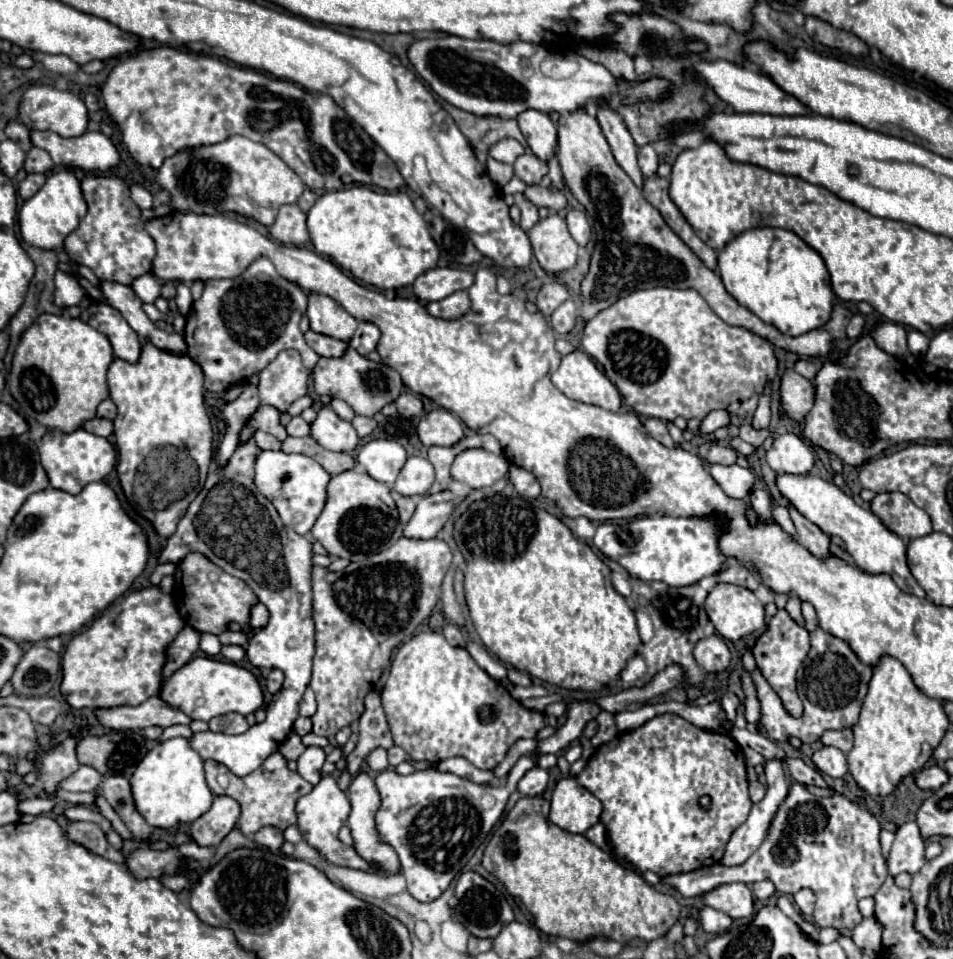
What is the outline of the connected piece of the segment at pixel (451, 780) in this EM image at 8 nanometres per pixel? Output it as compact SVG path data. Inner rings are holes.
M519 758L509 772L507 786L497 790L491 790L487 784L473 784L471 780L455 774L439 772L435 768L419 770L409 776L401 776L393 768L377 774L375 784L381 806L377 810L375 824L379 840L387 842L397 852L401 874L407 880L407 890L419 902L431 902L443 894L449 882L461 872L489 830L501 818L505 802L509 794L517 790L521 776L533 766L533 758Z

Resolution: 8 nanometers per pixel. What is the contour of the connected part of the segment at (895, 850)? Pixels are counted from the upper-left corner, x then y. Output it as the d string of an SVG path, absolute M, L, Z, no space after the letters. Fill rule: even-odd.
M905 822L895 834L895 842L887 860L887 870L891 876L899 872L915 874L925 864L925 842L919 832L917 822Z

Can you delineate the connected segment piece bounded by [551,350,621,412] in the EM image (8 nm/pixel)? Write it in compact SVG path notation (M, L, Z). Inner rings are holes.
M583 350L565 354L559 368L551 374L551 382L571 400L593 404L611 412L621 408L619 390Z

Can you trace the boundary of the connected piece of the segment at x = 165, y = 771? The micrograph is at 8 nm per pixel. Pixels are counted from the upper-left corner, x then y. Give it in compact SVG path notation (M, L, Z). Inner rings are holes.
M171 738L157 744L135 768L131 780L131 794L137 812L147 820L149 826L173 830L179 824L189 824L211 808L213 794L207 788L203 760L189 746L187 738Z

